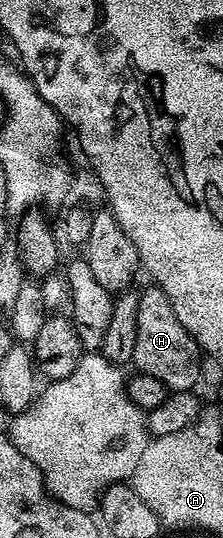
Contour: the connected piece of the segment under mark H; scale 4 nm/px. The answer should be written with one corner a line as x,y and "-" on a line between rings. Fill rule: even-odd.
153,284
150,287
150,290
140,291
137,299
139,336
135,336
135,356
132,365
137,366
136,369
140,373
155,376
155,380
163,380
163,384
170,392
193,390
201,378
203,351
187,332
187,328
179,324
179,316
175,316
175,308
160,286

